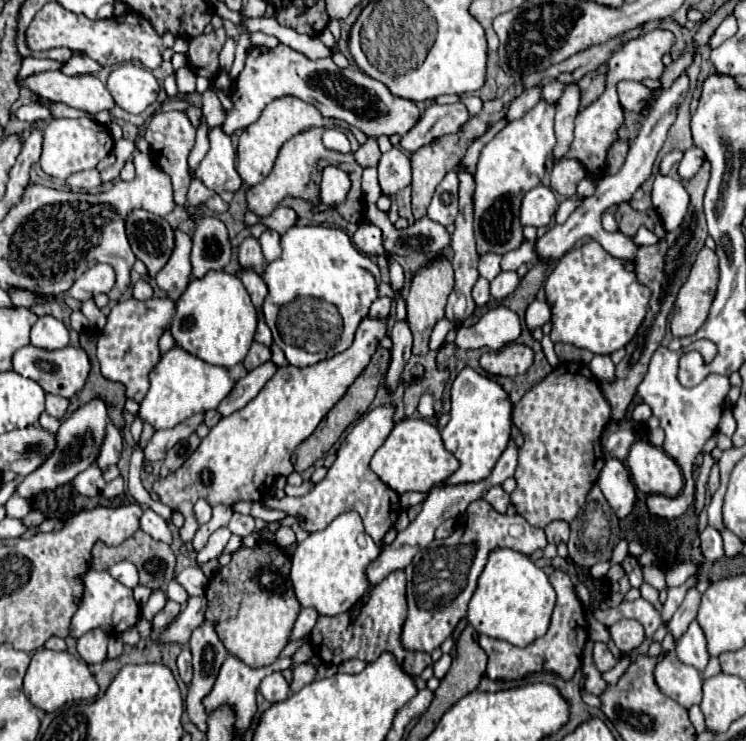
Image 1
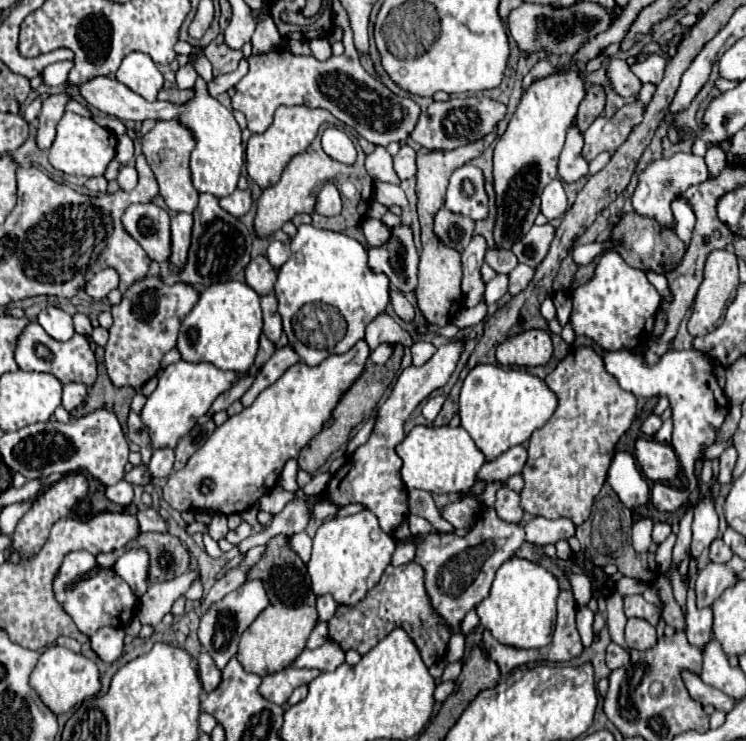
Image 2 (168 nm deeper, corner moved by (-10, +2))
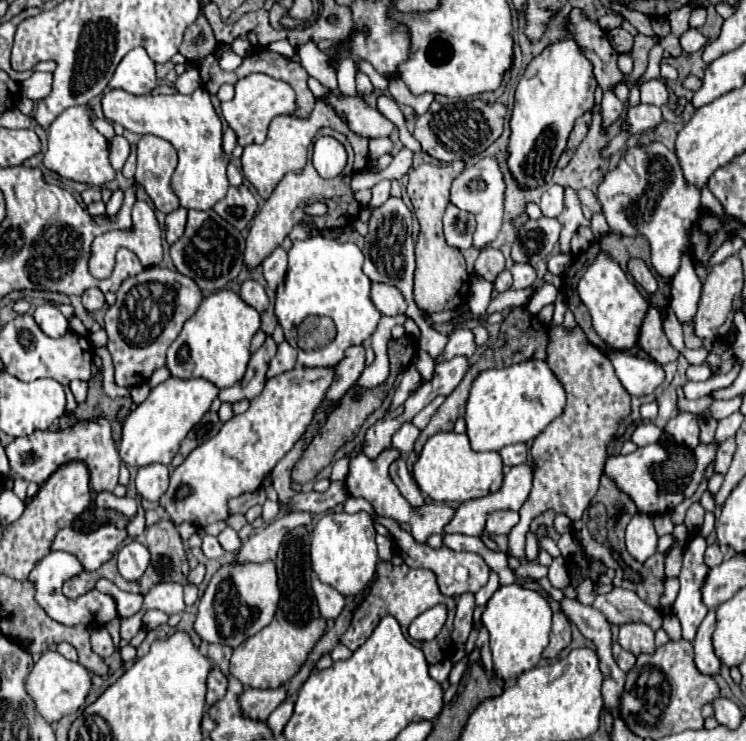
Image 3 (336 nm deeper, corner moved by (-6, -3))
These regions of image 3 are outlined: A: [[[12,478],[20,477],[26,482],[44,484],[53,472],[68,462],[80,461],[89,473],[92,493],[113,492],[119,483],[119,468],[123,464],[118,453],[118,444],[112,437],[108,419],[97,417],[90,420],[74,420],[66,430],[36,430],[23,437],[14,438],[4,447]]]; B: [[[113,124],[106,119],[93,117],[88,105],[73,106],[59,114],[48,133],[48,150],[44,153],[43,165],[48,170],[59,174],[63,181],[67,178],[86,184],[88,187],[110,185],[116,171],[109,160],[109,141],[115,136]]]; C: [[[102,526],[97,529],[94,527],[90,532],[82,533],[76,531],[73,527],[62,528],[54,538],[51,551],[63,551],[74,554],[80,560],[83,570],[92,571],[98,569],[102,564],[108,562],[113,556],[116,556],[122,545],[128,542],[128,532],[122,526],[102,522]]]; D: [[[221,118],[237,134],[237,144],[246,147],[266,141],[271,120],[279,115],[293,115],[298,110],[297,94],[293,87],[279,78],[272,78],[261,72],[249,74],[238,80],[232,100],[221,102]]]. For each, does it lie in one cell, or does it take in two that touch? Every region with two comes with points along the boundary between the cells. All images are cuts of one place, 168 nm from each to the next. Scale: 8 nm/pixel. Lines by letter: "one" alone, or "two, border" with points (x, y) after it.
A: one
B: two, border (92, 116), (90, 118), (91, 123), (109, 140)
C: one
D: one

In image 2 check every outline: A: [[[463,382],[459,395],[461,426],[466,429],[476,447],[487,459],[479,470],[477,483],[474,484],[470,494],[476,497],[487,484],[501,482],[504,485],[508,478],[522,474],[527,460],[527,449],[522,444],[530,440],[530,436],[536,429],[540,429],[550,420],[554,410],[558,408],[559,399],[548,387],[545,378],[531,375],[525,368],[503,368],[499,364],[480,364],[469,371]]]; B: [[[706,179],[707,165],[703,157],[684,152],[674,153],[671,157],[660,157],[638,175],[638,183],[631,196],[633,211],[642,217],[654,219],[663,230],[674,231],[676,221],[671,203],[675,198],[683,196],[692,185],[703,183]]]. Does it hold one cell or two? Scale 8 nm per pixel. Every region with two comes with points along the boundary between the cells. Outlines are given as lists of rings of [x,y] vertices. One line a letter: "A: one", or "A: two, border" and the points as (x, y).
A: two, border (521, 444), (513, 444), (498, 456), (487, 461)
B: one

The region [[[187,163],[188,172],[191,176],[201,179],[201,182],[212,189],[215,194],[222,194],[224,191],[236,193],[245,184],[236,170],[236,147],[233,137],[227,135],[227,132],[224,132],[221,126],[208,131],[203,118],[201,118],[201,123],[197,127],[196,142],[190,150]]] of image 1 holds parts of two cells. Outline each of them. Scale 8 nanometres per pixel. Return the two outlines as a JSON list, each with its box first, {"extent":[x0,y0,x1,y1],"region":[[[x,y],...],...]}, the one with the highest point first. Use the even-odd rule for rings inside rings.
[{"extent":[187,118,209,176],"region":[[[201,118],[201,123],[197,127],[196,133],[196,142],[192,150],[190,150],[190,154],[187,160],[188,163],[188,172],[191,176],[194,176],[194,172],[196,171],[198,165],[204,156],[207,155],[209,150],[209,140],[208,140],[208,128],[206,126],[205,120]]]},{"extent":[194,126,245,194],"region":[[[219,126],[209,131],[208,140],[208,153],[201,160],[194,176],[201,179],[215,194],[222,194],[224,191],[238,192],[245,181],[236,170],[236,147],[233,137],[227,135]]]}]

